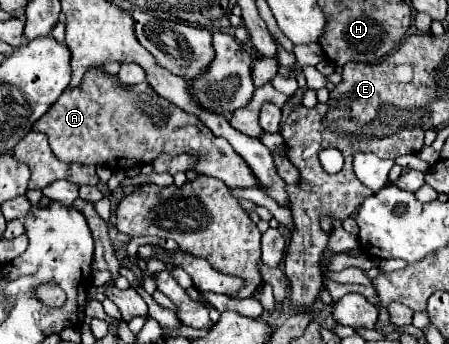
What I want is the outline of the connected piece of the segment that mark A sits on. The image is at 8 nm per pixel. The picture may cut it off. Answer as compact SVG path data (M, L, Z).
M92 67L82 83L66 89L60 99L36 121L34 131L48 135L50 147L64 163L106 165L110 169L128 171L150 163L160 153L196 155L196 173L216 177L228 187L254 187L256 177L250 167L232 151L226 139L216 137L196 115L180 111L168 99L160 99L148 85L122 85L116 75L102 75Z

